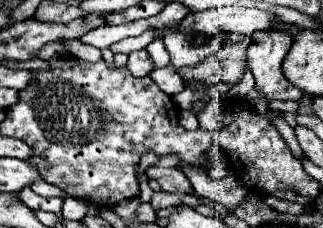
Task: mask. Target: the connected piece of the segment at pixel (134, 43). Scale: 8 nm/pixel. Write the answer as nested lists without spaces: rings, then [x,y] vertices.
[[[145,31],[139,37],[127,37],[127,39],[121,39],[121,41],[113,43],[111,51],[113,53],[125,53],[125,55],[129,55],[129,53],[133,53],[137,49],[145,49],[153,39],[155,39],[155,33],[153,31]]]

